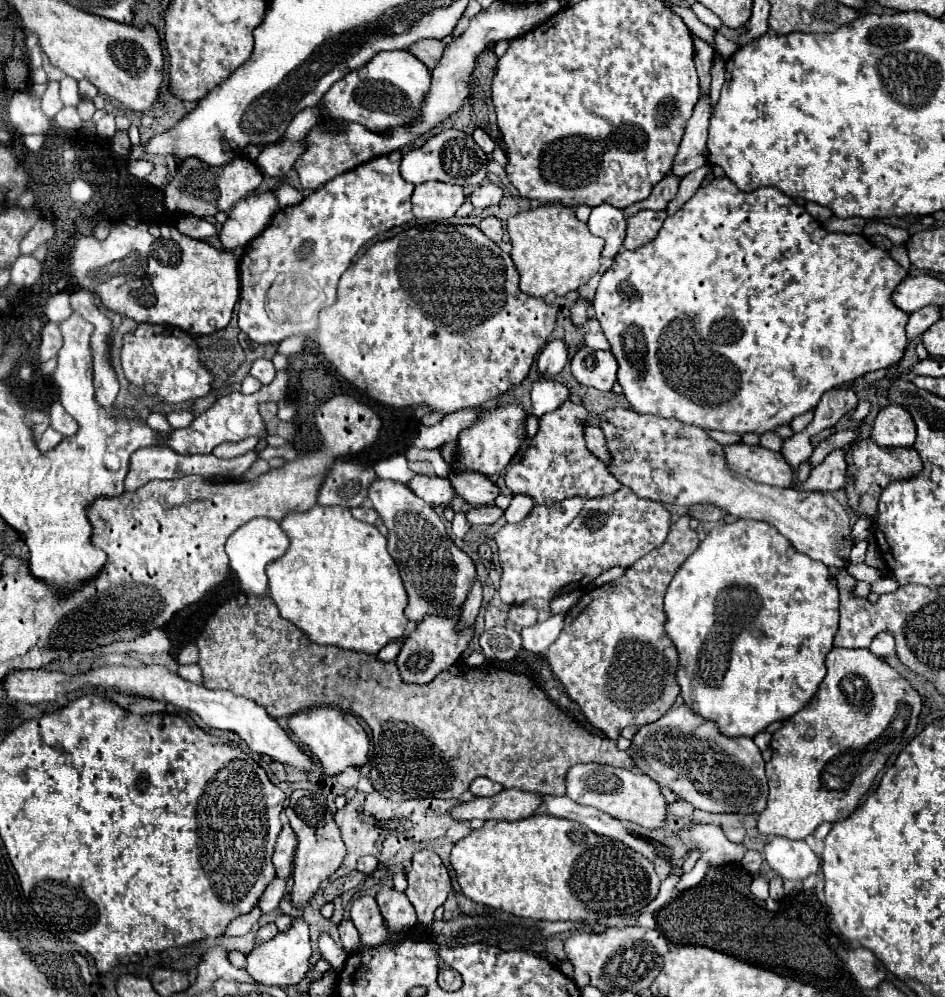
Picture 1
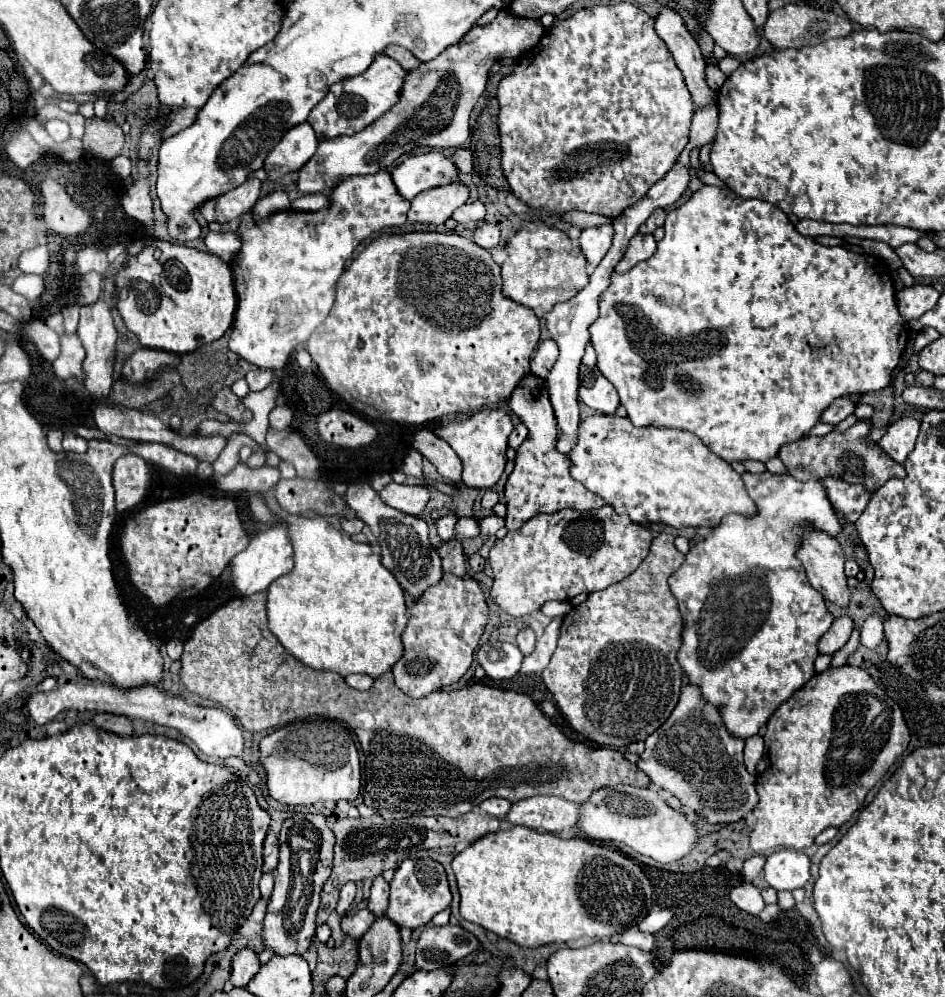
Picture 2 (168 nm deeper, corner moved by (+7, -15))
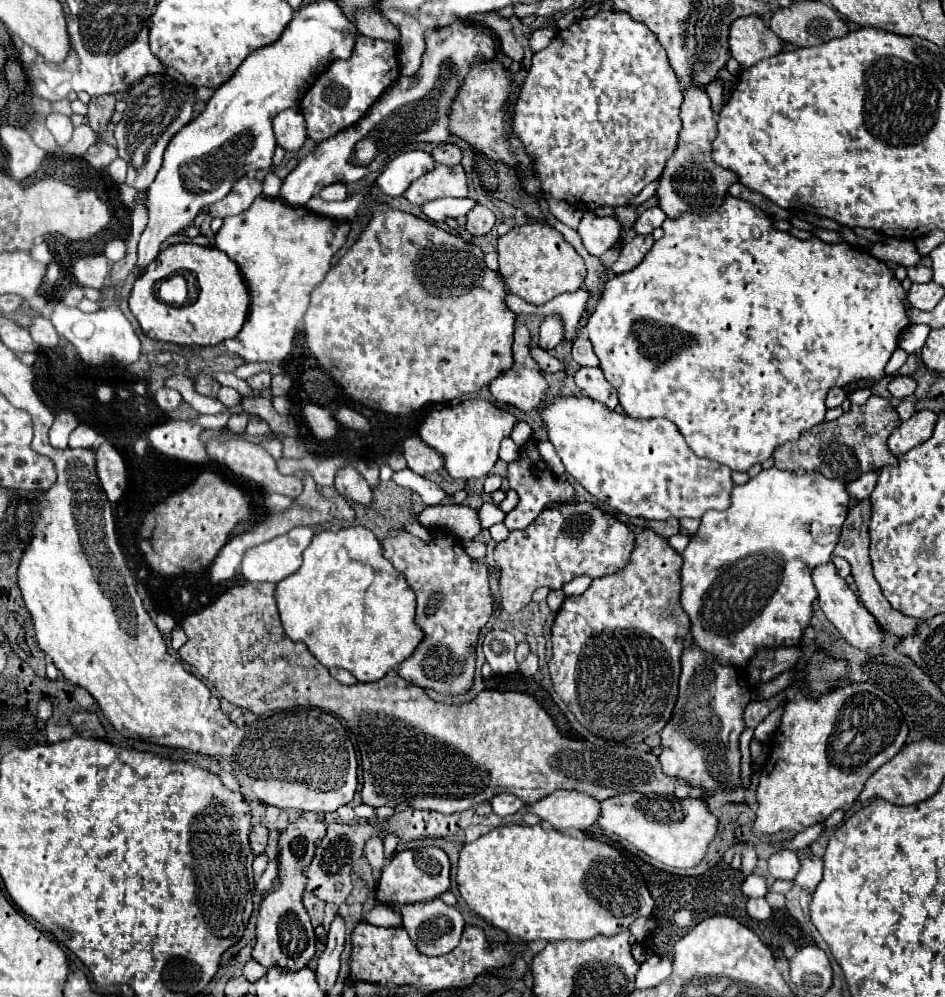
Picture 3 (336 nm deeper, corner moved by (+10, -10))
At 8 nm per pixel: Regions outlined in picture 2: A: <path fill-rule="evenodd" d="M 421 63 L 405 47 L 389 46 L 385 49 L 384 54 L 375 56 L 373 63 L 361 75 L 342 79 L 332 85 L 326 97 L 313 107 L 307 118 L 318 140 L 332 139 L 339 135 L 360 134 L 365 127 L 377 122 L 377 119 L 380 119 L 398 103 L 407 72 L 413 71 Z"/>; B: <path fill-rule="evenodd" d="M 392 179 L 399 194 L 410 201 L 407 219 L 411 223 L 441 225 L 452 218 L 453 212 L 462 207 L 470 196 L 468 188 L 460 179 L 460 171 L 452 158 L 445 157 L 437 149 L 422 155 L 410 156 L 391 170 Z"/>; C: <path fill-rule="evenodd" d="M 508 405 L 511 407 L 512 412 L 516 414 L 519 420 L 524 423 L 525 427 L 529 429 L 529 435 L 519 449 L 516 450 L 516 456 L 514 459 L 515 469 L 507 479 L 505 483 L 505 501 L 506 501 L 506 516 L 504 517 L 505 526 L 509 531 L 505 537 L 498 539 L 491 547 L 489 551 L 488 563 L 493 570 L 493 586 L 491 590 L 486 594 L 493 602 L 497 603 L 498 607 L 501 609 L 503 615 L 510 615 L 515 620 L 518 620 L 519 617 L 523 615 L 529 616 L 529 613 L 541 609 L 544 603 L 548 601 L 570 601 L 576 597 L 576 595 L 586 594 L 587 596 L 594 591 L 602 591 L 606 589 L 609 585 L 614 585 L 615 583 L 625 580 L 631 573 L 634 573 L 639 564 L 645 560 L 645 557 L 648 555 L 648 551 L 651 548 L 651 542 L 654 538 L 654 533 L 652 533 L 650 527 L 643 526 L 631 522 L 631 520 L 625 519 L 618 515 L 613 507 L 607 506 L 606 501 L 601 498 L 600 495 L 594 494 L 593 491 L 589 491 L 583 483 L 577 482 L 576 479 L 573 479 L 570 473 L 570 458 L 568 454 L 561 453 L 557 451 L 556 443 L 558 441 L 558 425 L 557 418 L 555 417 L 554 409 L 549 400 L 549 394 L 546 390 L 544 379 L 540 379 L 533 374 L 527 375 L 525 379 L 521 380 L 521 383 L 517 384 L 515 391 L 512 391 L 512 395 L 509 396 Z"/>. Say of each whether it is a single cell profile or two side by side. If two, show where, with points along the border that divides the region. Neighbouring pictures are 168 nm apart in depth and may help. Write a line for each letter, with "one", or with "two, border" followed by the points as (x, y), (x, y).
A: two, border (384, 54), (393, 58), (407, 71)
B: two, border (462, 183), (450, 182), (442, 186), (423, 190), (410, 201)
C: two, border (606, 504), (583, 511), (566, 507), (556, 512), (537, 513), (518, 528), (509, 531)

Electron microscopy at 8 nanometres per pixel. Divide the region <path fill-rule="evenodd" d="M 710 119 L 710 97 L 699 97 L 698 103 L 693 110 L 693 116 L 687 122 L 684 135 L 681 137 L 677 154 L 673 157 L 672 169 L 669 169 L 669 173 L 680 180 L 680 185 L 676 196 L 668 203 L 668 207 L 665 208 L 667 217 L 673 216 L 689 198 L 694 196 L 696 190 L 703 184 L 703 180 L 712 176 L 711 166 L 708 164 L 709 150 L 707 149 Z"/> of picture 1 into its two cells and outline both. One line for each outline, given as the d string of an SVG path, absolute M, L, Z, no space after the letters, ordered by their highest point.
M699 97L693 116L687 122L684 135L681 137L677 154L673 157L672 169L669 169L669 173L676 179L681 181L688 174L708 164L707 140L710 119L710 97Z
M710 164L701 166L698 170L685 176L683 180L680 181L676 196L668 203L668 207L665 208L667 217L673 216L689 198L692 198L699 186L703 184L703 180L710 176L712 176Z

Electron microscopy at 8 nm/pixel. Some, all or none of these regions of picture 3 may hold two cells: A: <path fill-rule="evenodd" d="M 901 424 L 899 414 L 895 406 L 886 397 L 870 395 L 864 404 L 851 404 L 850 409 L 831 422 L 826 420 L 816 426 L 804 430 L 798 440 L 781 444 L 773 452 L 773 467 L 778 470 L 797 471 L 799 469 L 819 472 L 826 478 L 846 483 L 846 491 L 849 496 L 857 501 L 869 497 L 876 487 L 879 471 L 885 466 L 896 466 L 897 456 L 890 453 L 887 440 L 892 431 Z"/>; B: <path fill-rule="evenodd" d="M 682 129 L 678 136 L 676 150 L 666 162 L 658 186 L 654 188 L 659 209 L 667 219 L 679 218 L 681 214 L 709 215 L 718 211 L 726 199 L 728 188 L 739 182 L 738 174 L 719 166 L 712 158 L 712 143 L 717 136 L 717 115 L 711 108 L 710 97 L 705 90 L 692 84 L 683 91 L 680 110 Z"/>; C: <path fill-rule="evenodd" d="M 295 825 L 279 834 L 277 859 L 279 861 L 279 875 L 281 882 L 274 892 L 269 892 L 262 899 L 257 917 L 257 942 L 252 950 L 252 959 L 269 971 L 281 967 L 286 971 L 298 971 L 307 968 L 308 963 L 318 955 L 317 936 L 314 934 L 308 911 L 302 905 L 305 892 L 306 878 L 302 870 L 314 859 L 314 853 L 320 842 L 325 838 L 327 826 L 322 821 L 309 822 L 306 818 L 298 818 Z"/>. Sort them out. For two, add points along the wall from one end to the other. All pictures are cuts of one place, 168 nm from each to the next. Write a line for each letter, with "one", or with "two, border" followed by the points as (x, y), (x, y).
A: two, border (878, 471), (876, 469), (866, 471), (856, 479), (846, 483)
B: one
C: one

